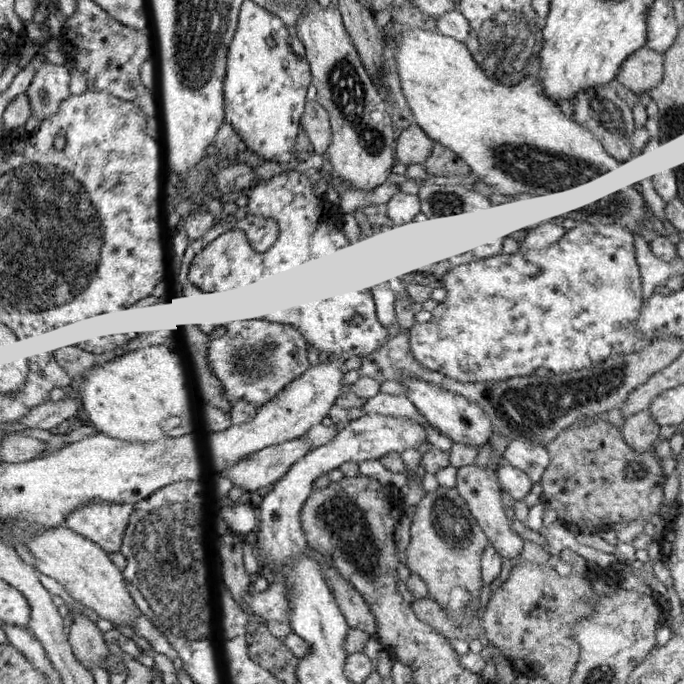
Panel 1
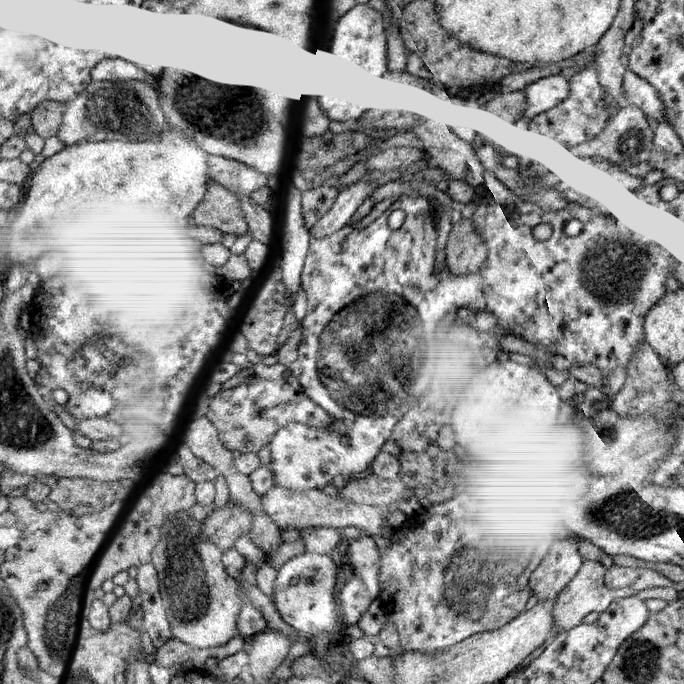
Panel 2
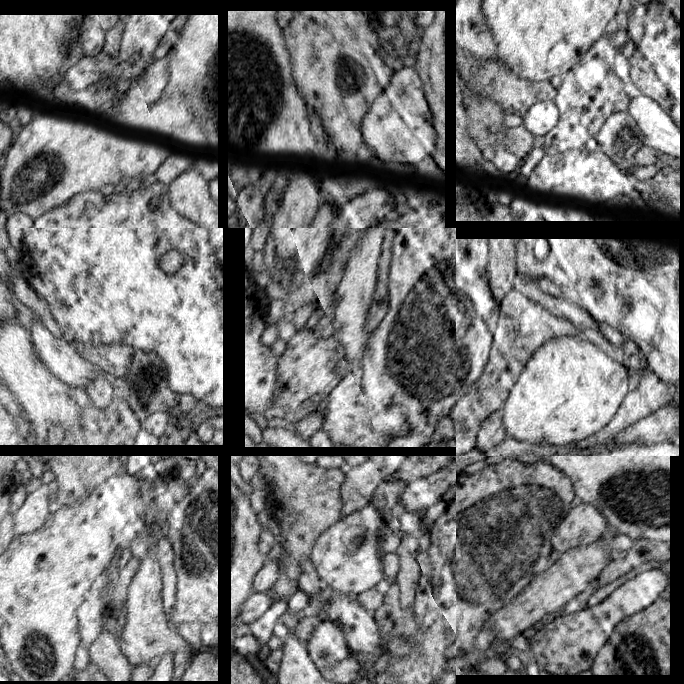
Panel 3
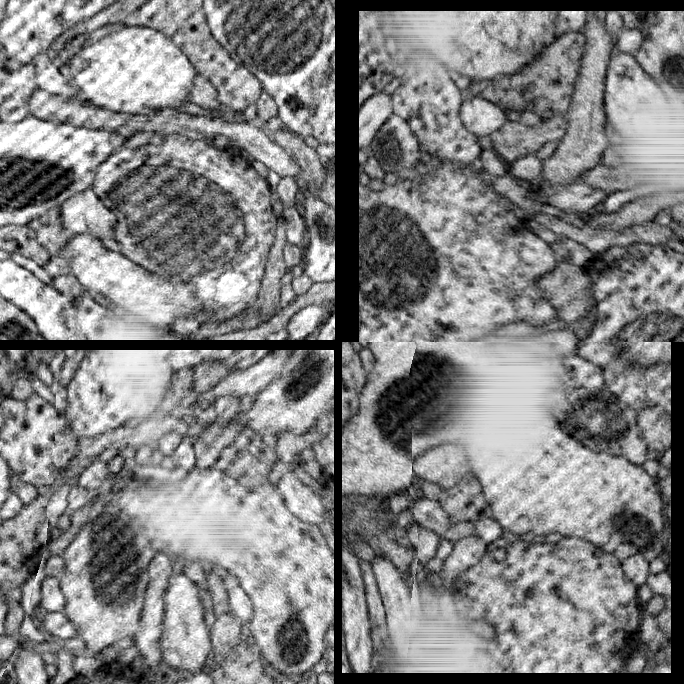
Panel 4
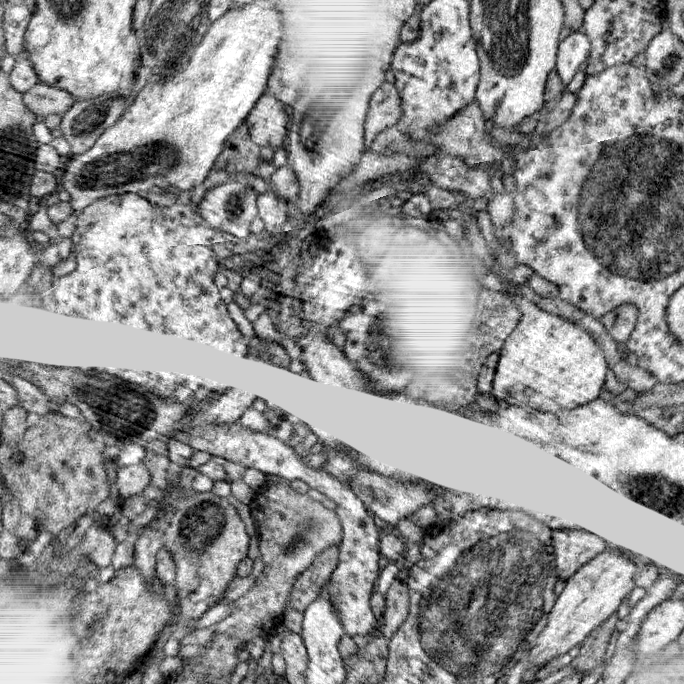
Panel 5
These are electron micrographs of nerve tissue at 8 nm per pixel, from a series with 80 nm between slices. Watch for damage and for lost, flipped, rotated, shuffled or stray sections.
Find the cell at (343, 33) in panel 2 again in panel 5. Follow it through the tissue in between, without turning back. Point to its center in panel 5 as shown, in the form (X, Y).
(438, 74)

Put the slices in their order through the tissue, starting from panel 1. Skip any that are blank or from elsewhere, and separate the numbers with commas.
1, 5, 3, 4, 2

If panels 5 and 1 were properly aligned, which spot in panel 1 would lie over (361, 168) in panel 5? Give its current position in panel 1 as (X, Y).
(323, 174)

